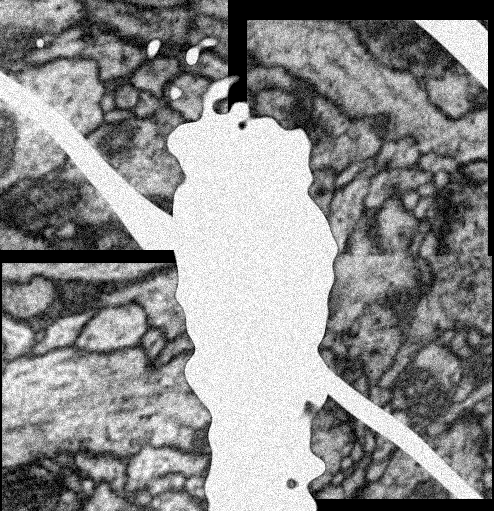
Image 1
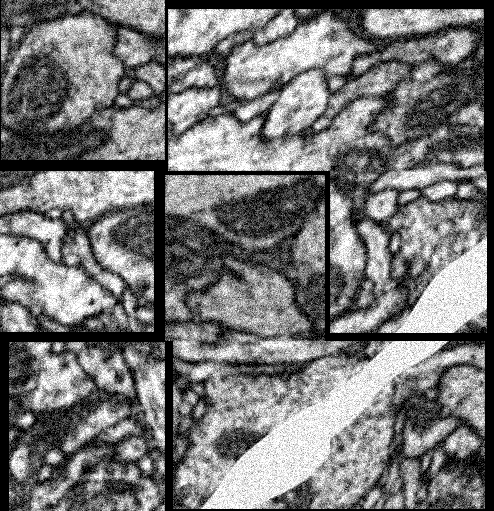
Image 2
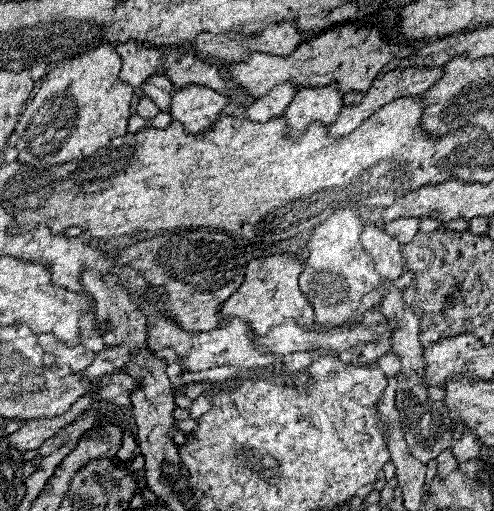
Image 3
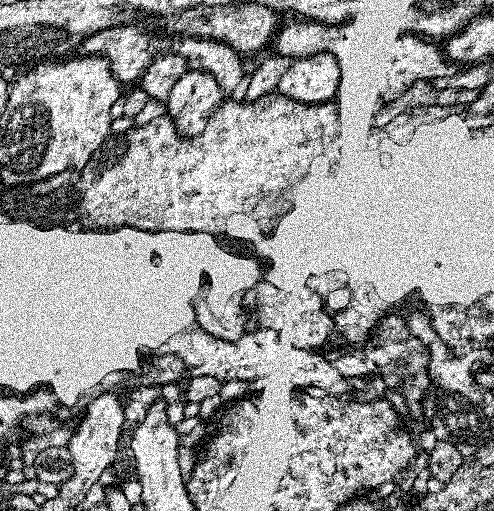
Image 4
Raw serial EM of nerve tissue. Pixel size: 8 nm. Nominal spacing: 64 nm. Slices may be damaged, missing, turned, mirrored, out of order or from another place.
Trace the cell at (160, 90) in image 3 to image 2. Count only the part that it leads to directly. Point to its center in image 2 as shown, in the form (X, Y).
(153, 74)

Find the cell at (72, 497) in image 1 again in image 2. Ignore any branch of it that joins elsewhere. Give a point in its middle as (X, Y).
(263, 304)

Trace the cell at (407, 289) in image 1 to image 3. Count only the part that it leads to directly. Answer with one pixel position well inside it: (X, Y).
(339, 270)

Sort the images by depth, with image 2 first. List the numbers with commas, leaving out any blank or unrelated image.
2, 3, 4, 1

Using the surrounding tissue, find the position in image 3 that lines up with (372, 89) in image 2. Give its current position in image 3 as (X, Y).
(392, 96)

